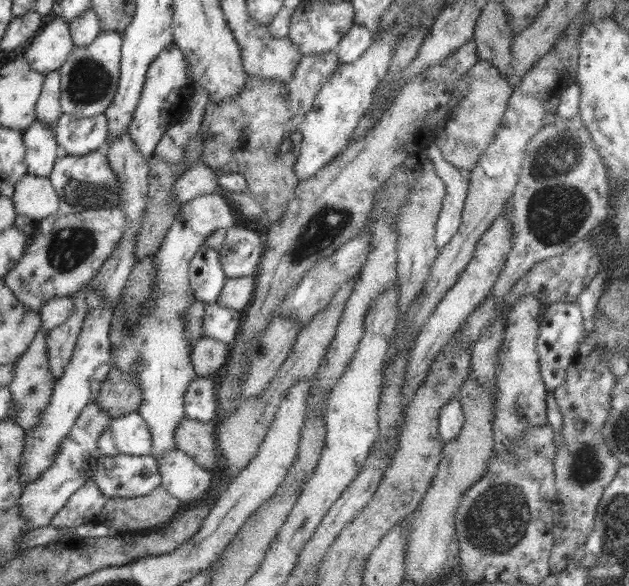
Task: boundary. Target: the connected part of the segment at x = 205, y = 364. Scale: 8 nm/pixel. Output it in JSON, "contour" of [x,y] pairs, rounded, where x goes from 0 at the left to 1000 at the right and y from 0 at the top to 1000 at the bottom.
{"contour":[[[318,575],[304,594],[304,618],[313,643],[342,642],[361,621],[367,592],[331,575]]]}

